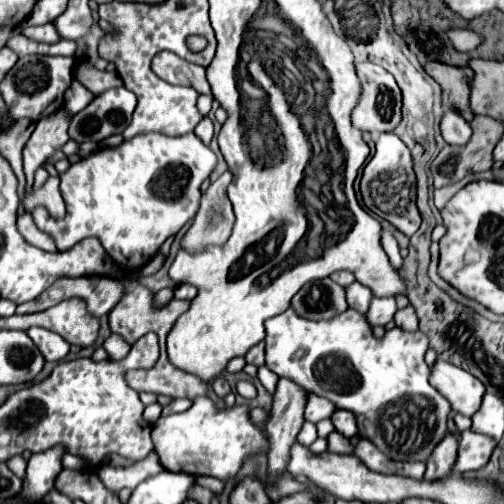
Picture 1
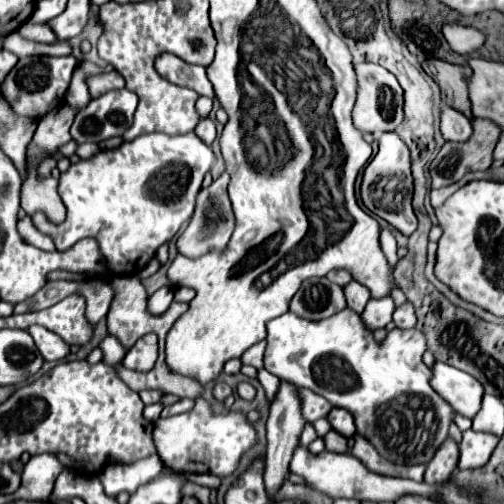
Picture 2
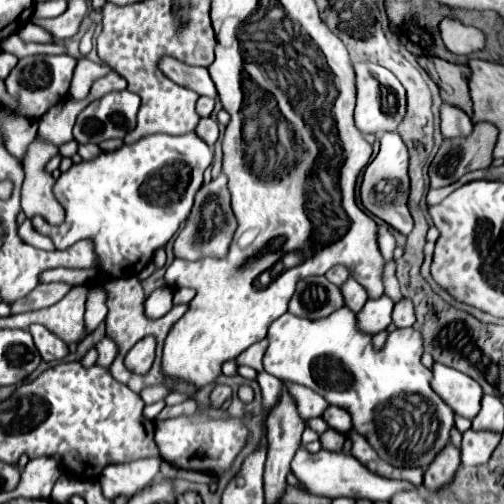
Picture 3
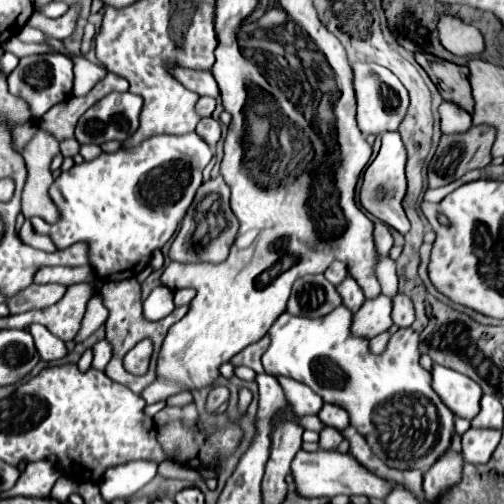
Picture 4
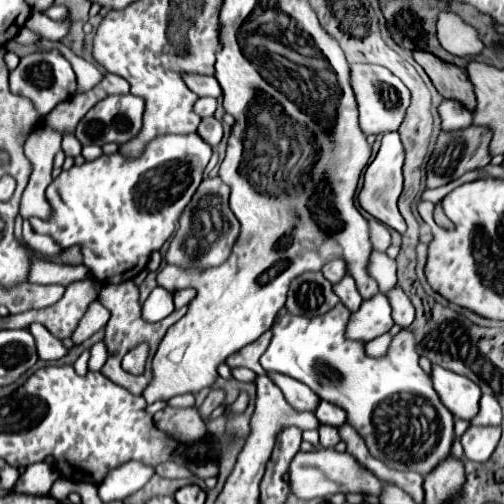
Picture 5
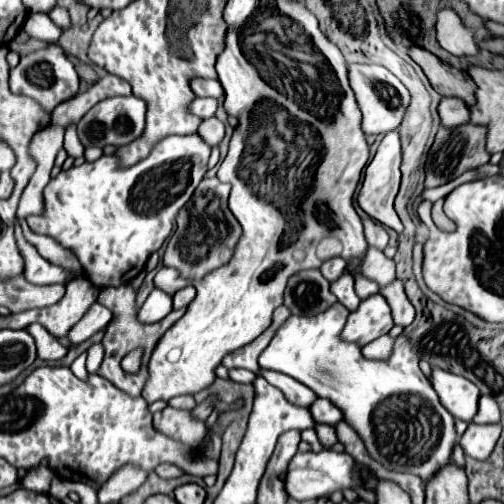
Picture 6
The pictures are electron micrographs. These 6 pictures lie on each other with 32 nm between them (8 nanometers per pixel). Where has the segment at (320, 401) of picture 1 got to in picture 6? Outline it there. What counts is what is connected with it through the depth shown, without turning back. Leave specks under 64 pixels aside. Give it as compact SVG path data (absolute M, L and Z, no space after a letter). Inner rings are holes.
M262 370L262 376L266 380L270 380L272 384L276 384L276 388L282 390L282 394L286 396L288 402L292 402L294 406L300 406L300 408L310 408L314 404L314 400L318 398L308 386L304 386L302 382L286 376L286 374L280 374L280 372L268 372L268 370Z

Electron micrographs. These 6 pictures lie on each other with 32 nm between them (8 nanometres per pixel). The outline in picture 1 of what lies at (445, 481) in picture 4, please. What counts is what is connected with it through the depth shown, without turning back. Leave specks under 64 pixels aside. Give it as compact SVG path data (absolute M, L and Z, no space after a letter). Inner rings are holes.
M450 432L442 438L442 442L432 450L428 462L426 462L426 476L428 480L438 480L440 476L448 476L452 470L452 464L456 462L456 448L458 440Z

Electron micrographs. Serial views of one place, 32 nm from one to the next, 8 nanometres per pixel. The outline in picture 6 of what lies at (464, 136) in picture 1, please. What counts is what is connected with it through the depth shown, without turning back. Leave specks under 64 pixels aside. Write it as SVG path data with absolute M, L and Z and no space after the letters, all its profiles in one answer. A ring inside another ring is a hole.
M442 98L438 114L444 128L458 128L470 122L470 110L460 98Z

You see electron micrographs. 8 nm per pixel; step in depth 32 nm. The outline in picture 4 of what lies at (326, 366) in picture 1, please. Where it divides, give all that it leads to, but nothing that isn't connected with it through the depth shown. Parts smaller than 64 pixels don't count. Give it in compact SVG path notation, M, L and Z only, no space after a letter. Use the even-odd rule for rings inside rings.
M340 306L340 308L332 310L328 316L314 318L314 320L312 320L312 318L292 316L292 314L288 314L288 312L284 312L284 314L272 324L272 328L268 330L268 334L270 334L270 346L268 346L268 350L264 352L264 356L262 356L262 366L264 366L264 370L266 370L268 374L272 374L272 376L286 376L286 378L292 378L292 380L296 380L296 382L302 382L302 384L310 386L318 396L322 396L328 404L334 404L334 406L344 408L344 410L350 414L350 424L368 440L372 452L376 452L376 456L380 456L380 460L386 460L388 466L392 466L392 468L418 468L418 470L426 472L426 470L434 464L434 460L436 460L440 454L444 454L446 448L450 446L450 438L452 438L452 432L454 432L454 414L452 414L452 410L440 400L440 396L432 390L432 386L430 386L432 374L430 374L428 370L424 370L424 368L420 366L420 362L418 362L418 360L420 360L420 336L418 336L412 328L400 328L398 332L394 332L394 334L390 336L388 346L386 346L386 350L384 350L382 354L372 354L372 352L370 352L370 346L368 346L368 342L370 342L368 338L352 336L352 312L350 312L346 306Z

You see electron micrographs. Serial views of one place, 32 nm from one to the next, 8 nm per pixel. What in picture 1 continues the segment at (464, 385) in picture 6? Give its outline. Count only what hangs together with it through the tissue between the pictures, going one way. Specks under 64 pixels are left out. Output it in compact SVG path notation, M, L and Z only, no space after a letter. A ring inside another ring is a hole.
M438 360L432 366L430 384L442 396L448 398L454 412L464 416L472 416L480 408L480 402L486 390L476 376L446 360Z

